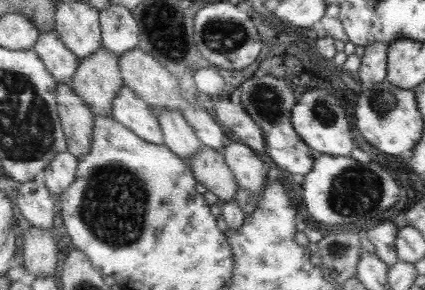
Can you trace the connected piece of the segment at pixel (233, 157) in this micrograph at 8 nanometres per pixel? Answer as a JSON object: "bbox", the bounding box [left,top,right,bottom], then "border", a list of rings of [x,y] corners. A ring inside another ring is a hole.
{"bbox":[220,136,268,198],"border":[[[226,136],[220,152],[238,187],[254,193],[258,198],[267,182],[266,165],[268,161],[264,161],[263,157],[233,137]]]}

